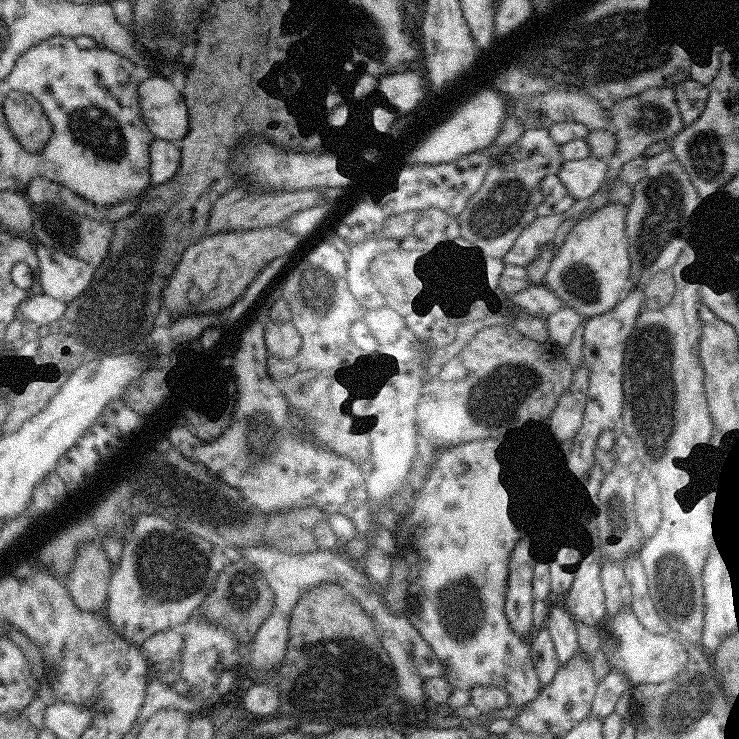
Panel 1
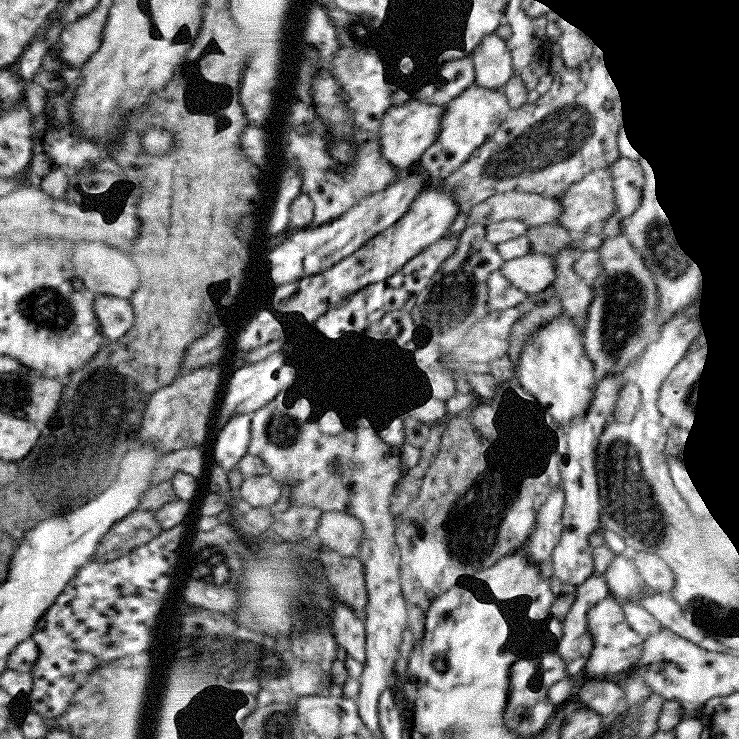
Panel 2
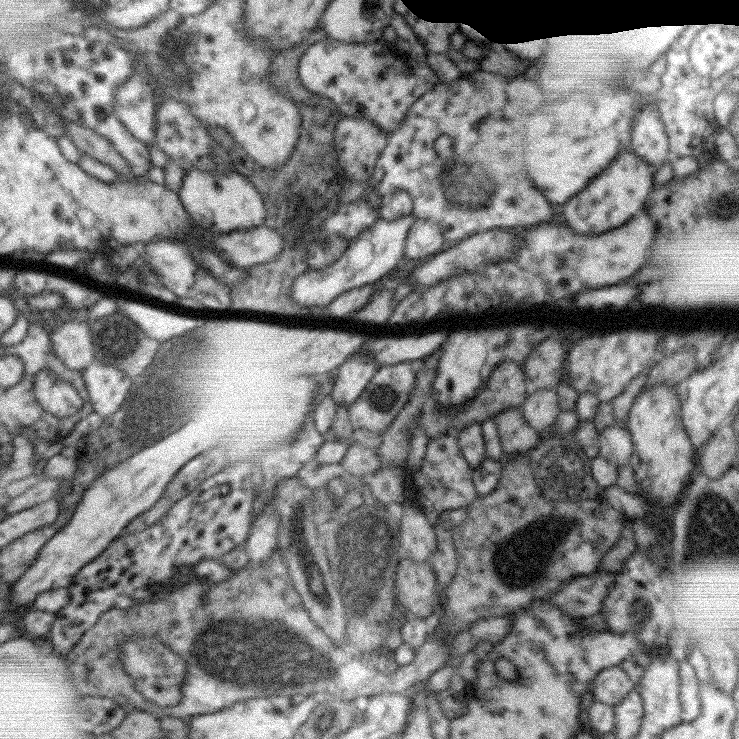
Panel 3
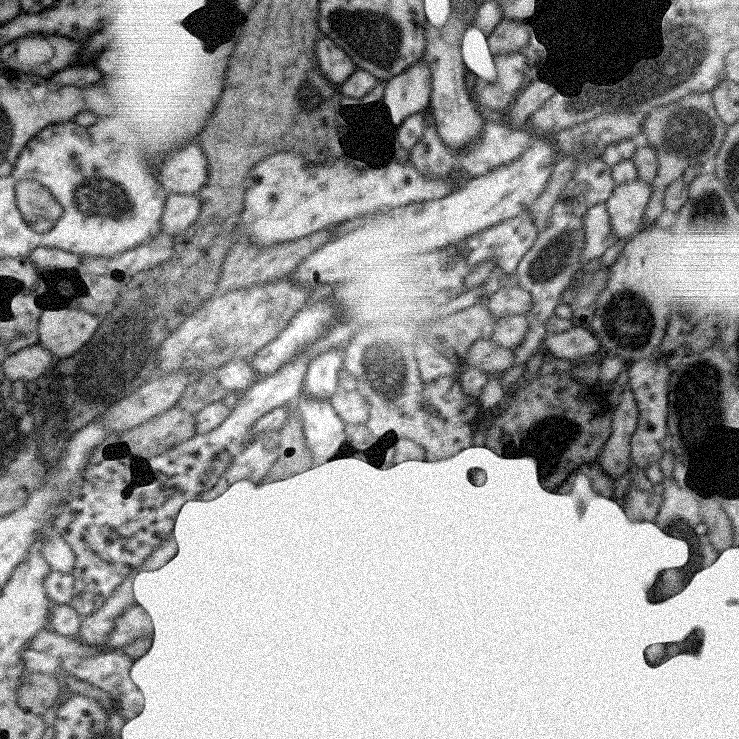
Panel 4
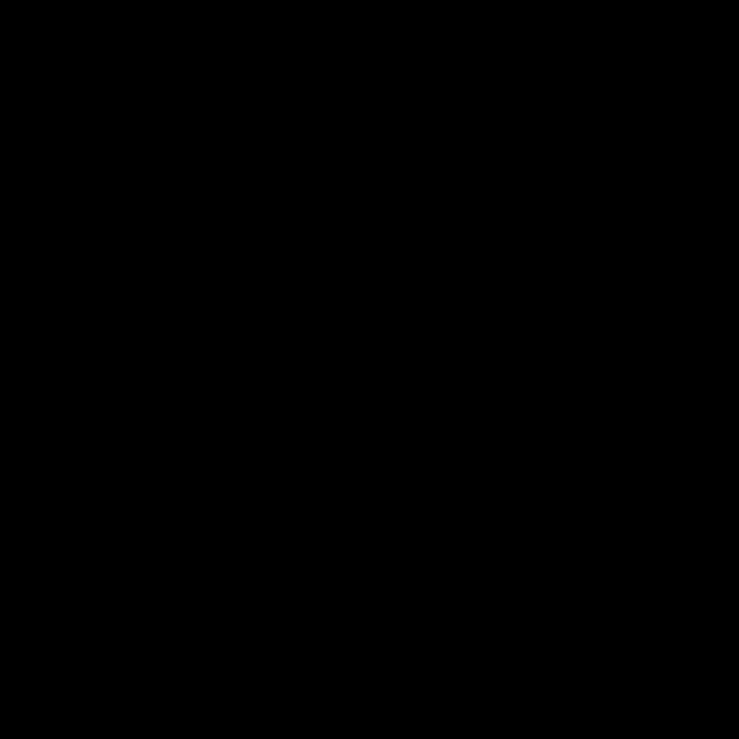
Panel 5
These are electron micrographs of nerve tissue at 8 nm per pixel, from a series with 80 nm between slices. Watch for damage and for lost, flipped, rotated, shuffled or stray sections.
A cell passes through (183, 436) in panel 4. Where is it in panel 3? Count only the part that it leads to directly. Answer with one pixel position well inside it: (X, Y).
(194, 473)

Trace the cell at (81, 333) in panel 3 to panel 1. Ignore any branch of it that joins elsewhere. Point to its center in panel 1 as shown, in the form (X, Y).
(15, 215)

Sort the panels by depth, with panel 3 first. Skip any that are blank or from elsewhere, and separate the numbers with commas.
3, 2, 1, 4

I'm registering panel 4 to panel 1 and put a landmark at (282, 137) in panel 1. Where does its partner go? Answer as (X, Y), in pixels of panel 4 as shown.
(303, 162)

